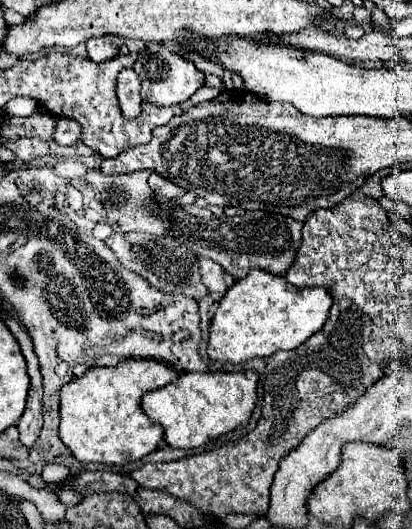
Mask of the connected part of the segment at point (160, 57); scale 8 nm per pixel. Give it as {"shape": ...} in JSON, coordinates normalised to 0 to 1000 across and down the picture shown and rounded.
{"shape":[[[398,79],[354,83],[354,91],[335,102],[325,136],[345,151],[345,166],[340,166],[345,189],[359,197],[379,197],[379,200],[437,197],[447,189],[456,189],[481,166],[495,163],[495,140],[461,113],[451,113],[437,102],[427,102],[422,95],[413,95],[413,87]]]}

